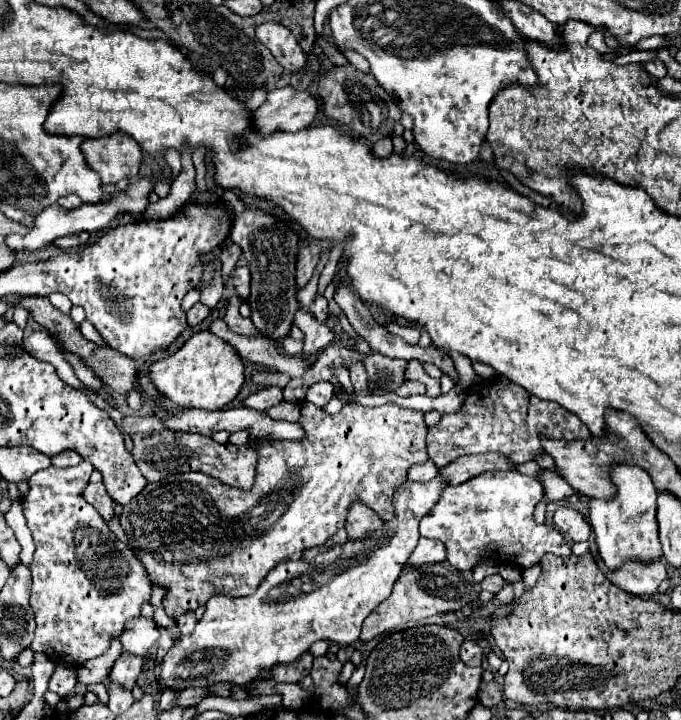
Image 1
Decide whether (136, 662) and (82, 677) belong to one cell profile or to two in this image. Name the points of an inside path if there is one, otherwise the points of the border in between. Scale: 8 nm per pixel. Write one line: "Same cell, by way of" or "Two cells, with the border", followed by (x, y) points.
Two cells, with the border (107, 683), (109, 673), (111, 672), (111, 669), (113, 668), (115, 661), (120, 657), (121, 653)

